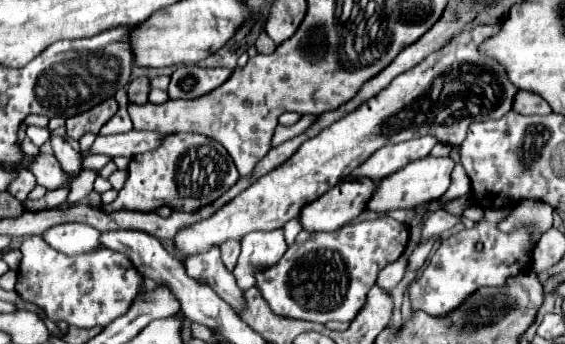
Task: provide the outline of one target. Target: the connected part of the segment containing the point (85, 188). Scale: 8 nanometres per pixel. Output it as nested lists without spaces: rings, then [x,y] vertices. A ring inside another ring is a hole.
[[[83,171],[83,173],[79,175],[79,179],[69,185],[69,189],[71,189],[71,193],[69,193],[69,203],[75,203],[75,201],[87,197],[87,195],[91,193],[93,179],[95,179],[93,171]]]

